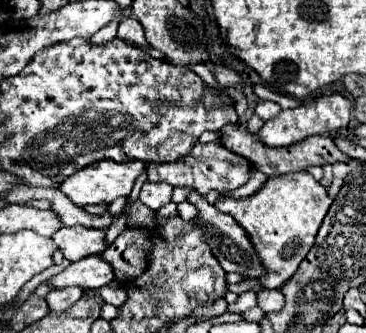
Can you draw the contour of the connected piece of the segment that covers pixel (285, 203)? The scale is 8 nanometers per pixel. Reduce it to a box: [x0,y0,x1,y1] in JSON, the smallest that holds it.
[216,172,332,288]

